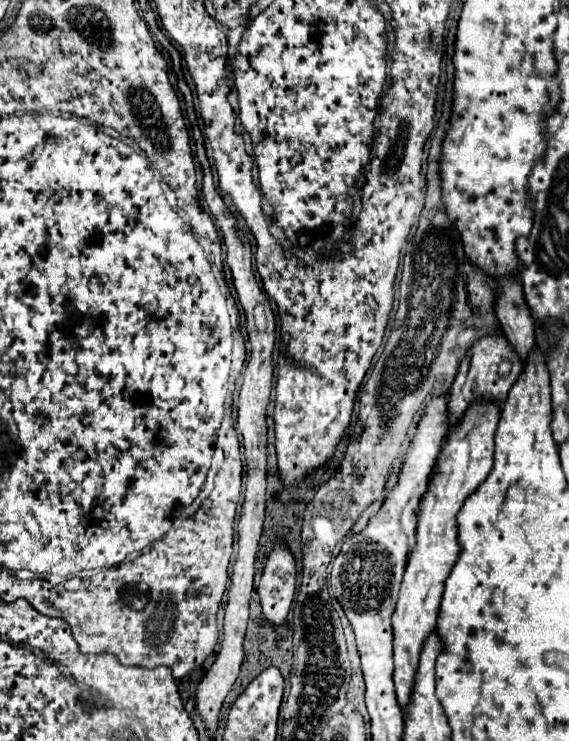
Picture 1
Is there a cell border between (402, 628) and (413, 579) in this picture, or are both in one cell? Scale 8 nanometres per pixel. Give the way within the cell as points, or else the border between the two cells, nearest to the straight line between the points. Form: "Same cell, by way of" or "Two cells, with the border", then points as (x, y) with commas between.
Same cell, by way of (413, 603)

